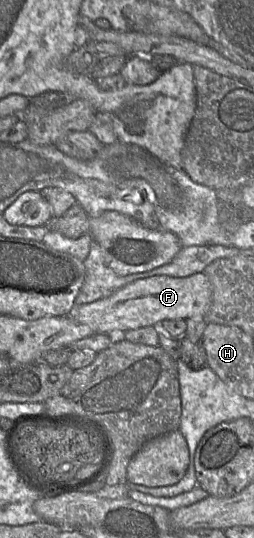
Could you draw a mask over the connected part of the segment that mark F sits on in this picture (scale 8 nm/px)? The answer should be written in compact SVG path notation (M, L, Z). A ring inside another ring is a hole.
M204 273L188 277L158 275L135 280L106 298L74 305L68 316L78 323L89 326L94 333L108 334L153 326L164 320L205 318L211 302L212 287Z

